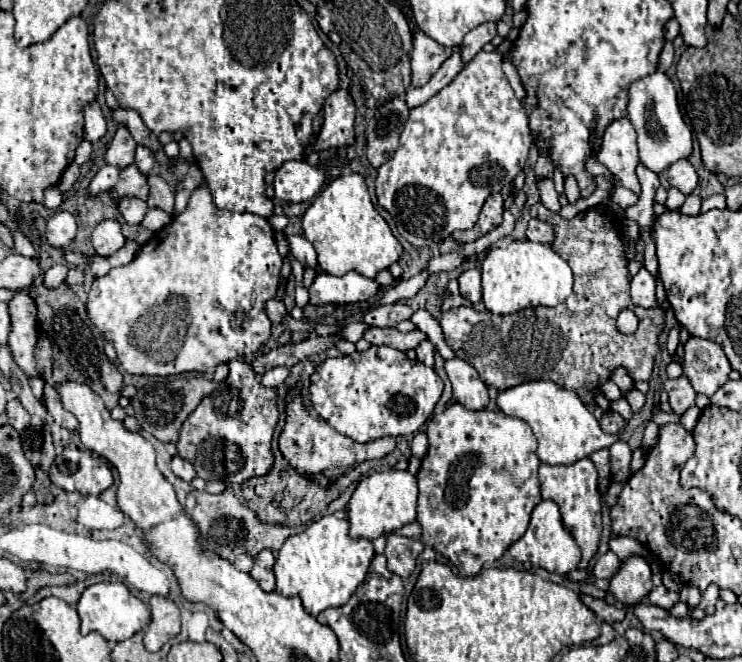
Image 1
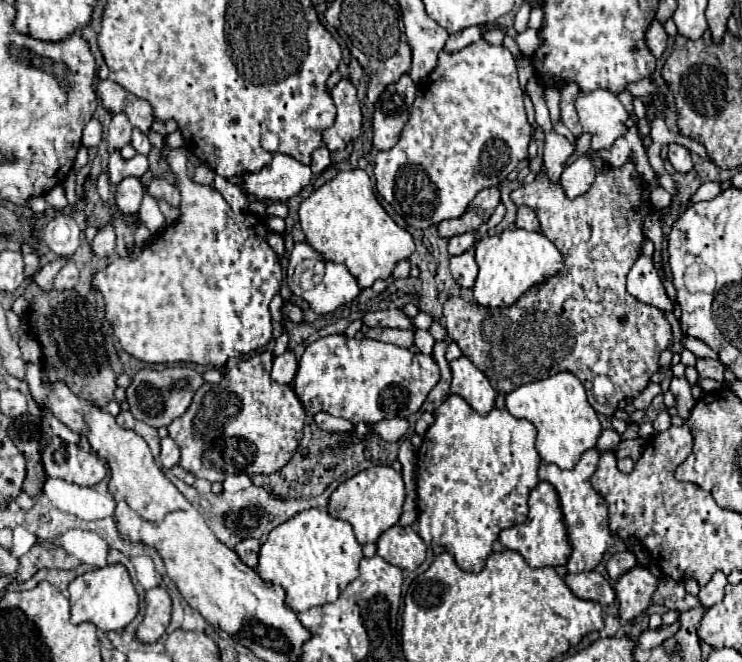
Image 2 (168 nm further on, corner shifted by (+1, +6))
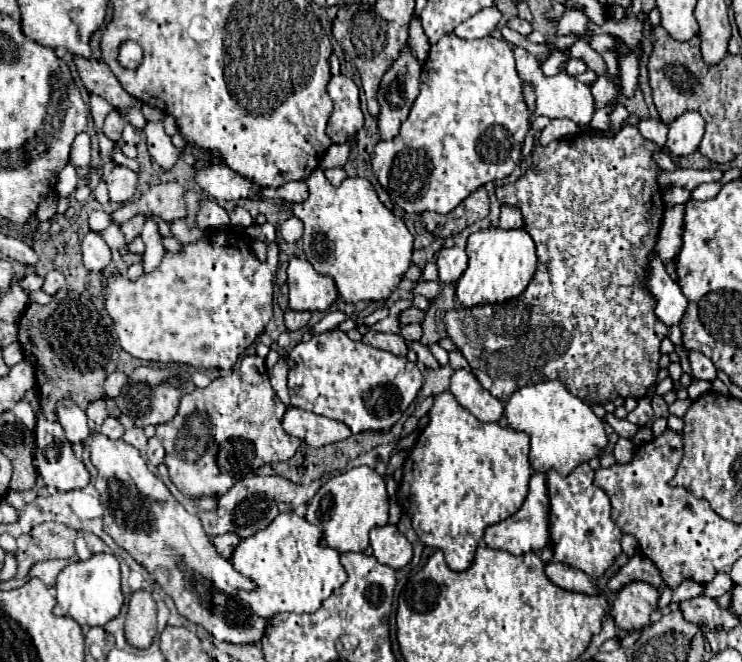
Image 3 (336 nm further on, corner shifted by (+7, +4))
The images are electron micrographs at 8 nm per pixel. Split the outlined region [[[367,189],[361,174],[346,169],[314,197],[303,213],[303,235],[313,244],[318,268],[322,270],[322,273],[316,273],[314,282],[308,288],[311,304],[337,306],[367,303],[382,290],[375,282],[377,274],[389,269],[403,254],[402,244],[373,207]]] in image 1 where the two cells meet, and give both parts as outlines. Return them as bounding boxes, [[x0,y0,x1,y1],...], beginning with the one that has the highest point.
[[303,169,403,279],[308,271,382,306]]

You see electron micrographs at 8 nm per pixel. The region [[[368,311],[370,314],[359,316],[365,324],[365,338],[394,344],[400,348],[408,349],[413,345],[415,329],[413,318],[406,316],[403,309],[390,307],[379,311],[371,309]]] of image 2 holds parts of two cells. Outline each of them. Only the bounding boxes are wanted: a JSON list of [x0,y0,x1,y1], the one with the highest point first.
[[359,308,415,330],[364,328,413,348]]

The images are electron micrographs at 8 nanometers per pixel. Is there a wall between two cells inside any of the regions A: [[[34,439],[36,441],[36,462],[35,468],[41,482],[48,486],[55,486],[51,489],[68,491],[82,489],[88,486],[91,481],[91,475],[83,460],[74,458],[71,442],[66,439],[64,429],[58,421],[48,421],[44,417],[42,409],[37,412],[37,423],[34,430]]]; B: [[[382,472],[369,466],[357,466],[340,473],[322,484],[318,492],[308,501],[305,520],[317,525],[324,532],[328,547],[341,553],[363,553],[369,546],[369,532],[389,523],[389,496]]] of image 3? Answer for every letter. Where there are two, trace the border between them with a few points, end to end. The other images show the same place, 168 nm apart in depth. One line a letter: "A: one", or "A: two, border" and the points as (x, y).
A: one
B: one

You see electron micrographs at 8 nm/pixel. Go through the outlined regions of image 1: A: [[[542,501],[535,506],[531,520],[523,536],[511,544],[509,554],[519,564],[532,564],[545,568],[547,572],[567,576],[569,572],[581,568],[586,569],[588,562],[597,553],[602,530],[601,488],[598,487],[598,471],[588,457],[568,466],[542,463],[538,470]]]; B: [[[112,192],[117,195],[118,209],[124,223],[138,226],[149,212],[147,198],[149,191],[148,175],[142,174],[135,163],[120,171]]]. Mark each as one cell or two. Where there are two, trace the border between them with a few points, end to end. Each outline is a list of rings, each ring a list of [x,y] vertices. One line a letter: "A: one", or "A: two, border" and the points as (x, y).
A: two, border (542, 500), (550, 499), (556, 505), (563, 526), (580, 548), (581, 558), (578, 567)
B: two, border (118, 201), (127, 196), (138, 197), (145, 201)

